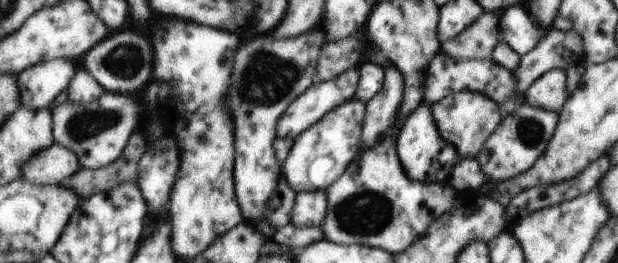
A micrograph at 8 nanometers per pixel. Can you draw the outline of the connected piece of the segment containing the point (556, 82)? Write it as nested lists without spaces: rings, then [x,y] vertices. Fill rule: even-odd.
[[[552,69],[539,76],[524,93],[524,102],[530,107],[541,108],[547,111],[557,112],[566,100],[564,94],[564,72]]]

